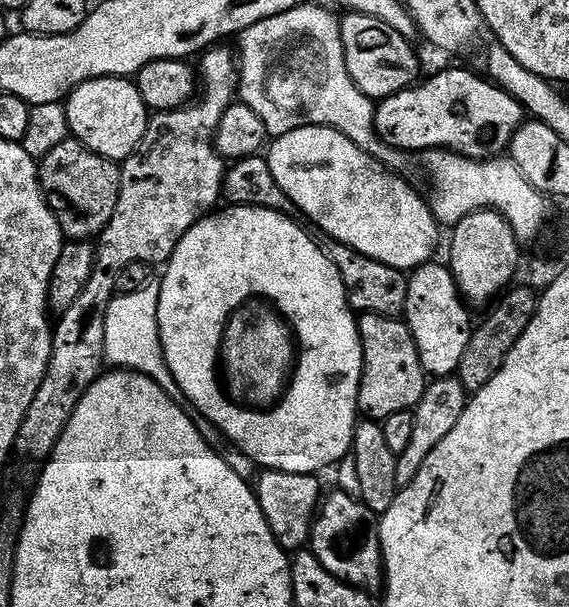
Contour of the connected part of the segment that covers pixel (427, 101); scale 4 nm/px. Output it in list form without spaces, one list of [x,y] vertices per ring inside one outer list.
[[[442,69],[439,73],[434,73],[431,77],[423,76],[417,83],[409,85],[407,89],[396,91],[392,95],[381,98],[374,106],[374,130],[378,133],[380,139],[392,148],[410,151],[410,149],[419,149],[425,151],[428,149],[449,149],[451,153],[459,153],[465,157],[476,157],[479,159],[489,159],[497,157],[509,146],[512,135],[516,131],[516,127],[522,124],[524,120],[524,110],[518,100],[511,93],[505,93],[499,85],[487,79],[485,76],[473,73],[470,69]]]

